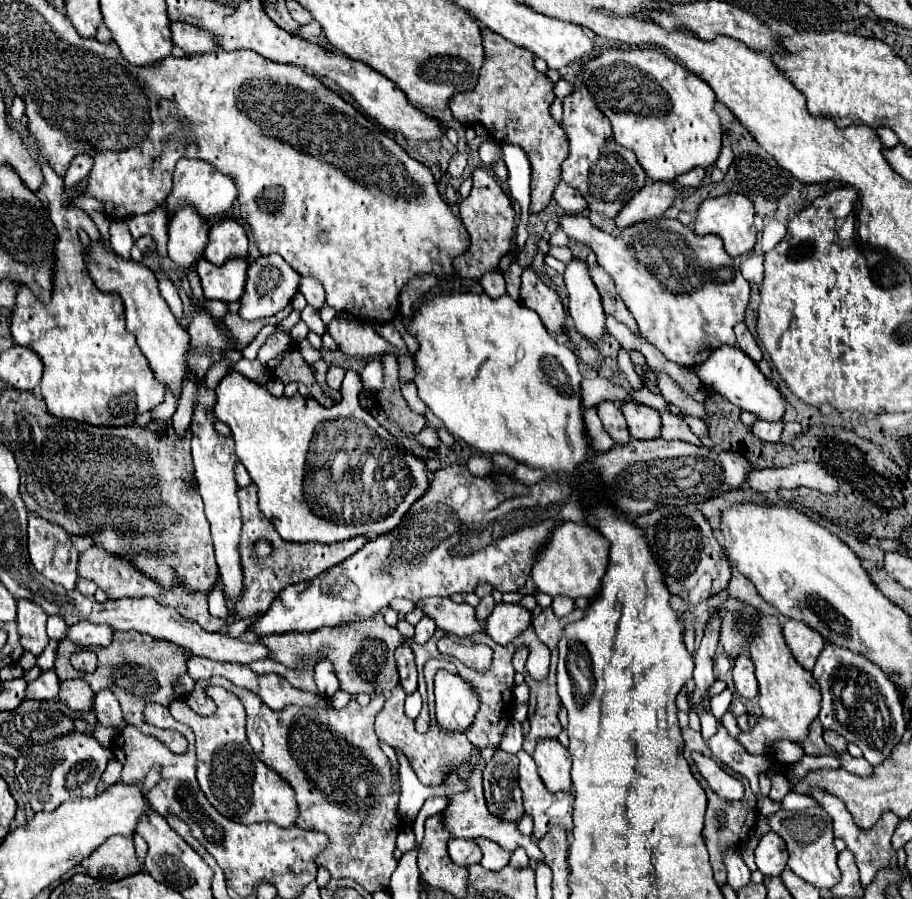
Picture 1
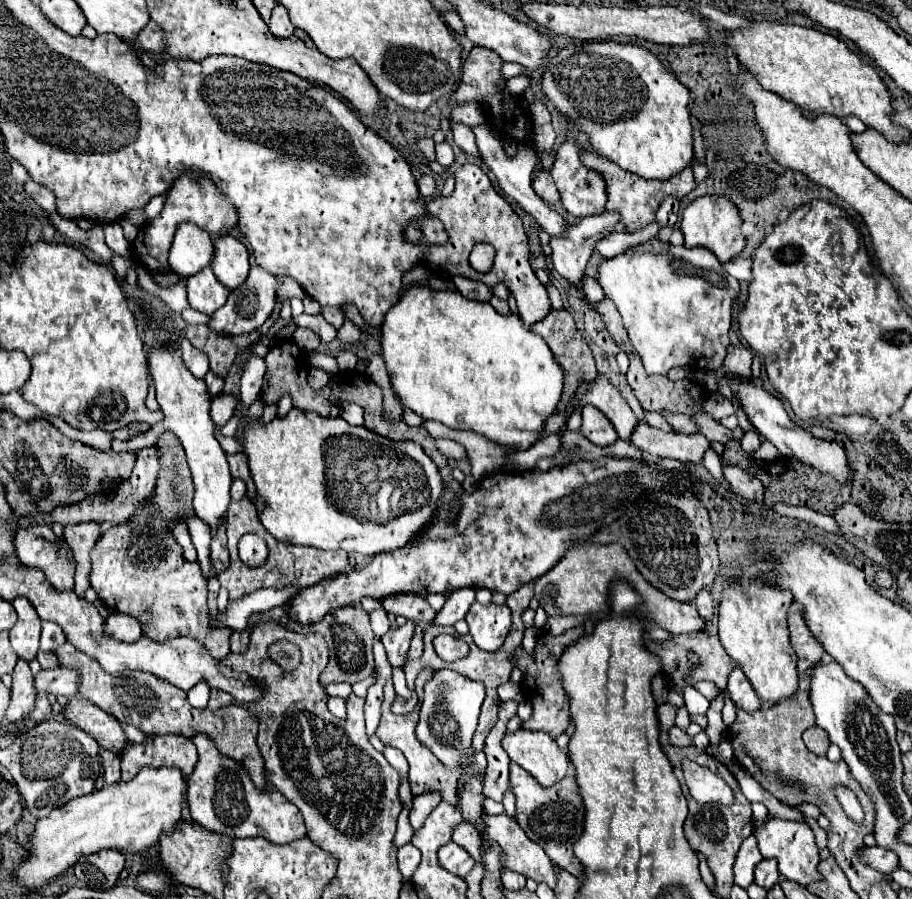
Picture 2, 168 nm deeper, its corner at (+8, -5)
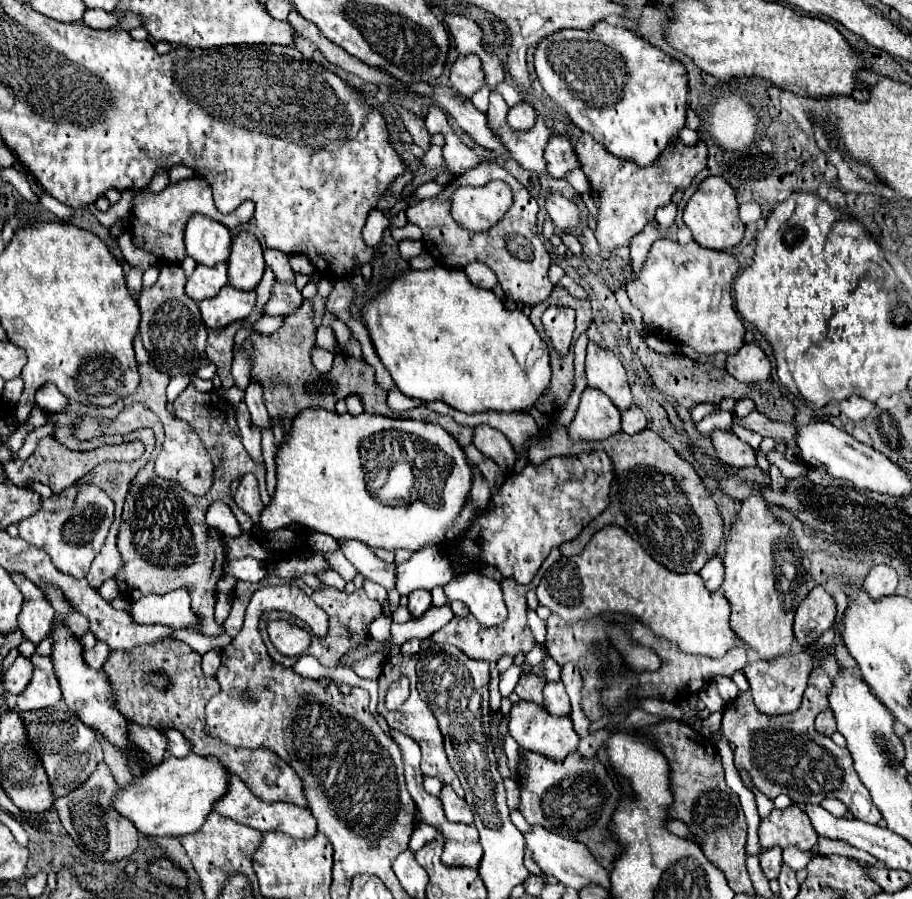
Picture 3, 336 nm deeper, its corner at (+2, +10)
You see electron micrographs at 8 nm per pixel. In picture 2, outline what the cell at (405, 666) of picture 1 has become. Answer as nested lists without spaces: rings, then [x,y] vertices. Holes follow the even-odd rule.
[[[406,621],[406,625],[390,629],[384,637],[382,637],[382,645],[386,649],[388,661],[392,667],[404,667],[406,663],[406,651],[410,647],[412,635],[414,635],[414,627],[416,623]]]

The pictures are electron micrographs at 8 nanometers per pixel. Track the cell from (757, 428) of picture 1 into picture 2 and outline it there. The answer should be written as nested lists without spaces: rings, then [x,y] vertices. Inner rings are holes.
[[[748,431],[748,433],[744,433],[740,445],[742,445],[742,449],[744,449],[746,453],[752,455],[752,453],[760,447],[760,435],[758,435],[756,431]]]

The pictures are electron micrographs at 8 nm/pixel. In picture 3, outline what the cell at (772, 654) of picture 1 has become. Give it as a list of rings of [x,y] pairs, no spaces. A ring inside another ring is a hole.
[[[758,492],[742,502],[738,512],[738,522],[730,528],[730,534],[726,538],[726,548],[724,548],[724,568],[726,568],[726,576],[722,582],[722,592],[732,608],[730,628],[736,632],[736,636],[748,648],[756,650],[762,660],[772,660],[776,656],[790,654],[794,644],[794,632],[792,632],[794,612],[798,604],[804,600],[804,596],[808,594],[804,570],[800,570],[802,554],[794,534],[768,514],[768,506]]]

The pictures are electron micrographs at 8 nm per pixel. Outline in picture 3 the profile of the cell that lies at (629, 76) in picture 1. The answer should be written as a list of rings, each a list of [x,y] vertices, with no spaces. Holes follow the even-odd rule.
[[[600,22],[592,30],[558,30],[542,38],[536,46],[534,68],[546,94],[566,110],[576,128],[592,134],[594,140],[608,148],[612,154],[642,168],[652,166],[668,148],[668,144],[678,140],[680,130],[686,126],[686,68],[682,66],[682,62],[670,58],[666,52],[626,28]]]

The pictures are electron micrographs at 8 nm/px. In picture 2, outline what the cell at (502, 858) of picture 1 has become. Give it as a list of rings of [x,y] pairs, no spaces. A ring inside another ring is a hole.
[[[466,821],[458,823],[458,827],[454,827],[452,841],[458,843],[460,847],[464,847],[472,855],[474,861],[480,861],[480,839],[478,839],[476,829],[470,823],[466,823]]]

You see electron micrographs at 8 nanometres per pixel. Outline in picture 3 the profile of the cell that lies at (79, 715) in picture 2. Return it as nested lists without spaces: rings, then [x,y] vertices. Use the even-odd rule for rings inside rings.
[[[128,722],[128,738],[130,742],[144,754],[148,754],[152,760],[152,764],[158,764],[160,758],[164,758],[166,754],[166,736],[156,730],[156,728],[148,728],[148,726],[140,726],[136,722]]]

